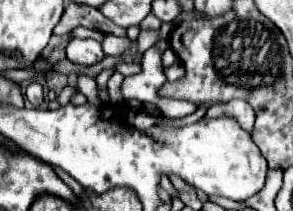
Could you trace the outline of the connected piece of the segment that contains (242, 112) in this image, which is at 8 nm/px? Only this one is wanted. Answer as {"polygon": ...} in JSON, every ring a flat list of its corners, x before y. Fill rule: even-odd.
{"polygon":[[234,99,234,101,228,101,226,103,226,111,221,107,212,107,208,109,208,117,221,117,223,115,230,115,234,121,238,121,240,123,240,127,244,129,244,131,252,131,252,125,254,125,254,119,256,119,256,115,254,115,254,109,246,103,246,101,240,101,240,99],[216,109,220,109,220,112]]}

